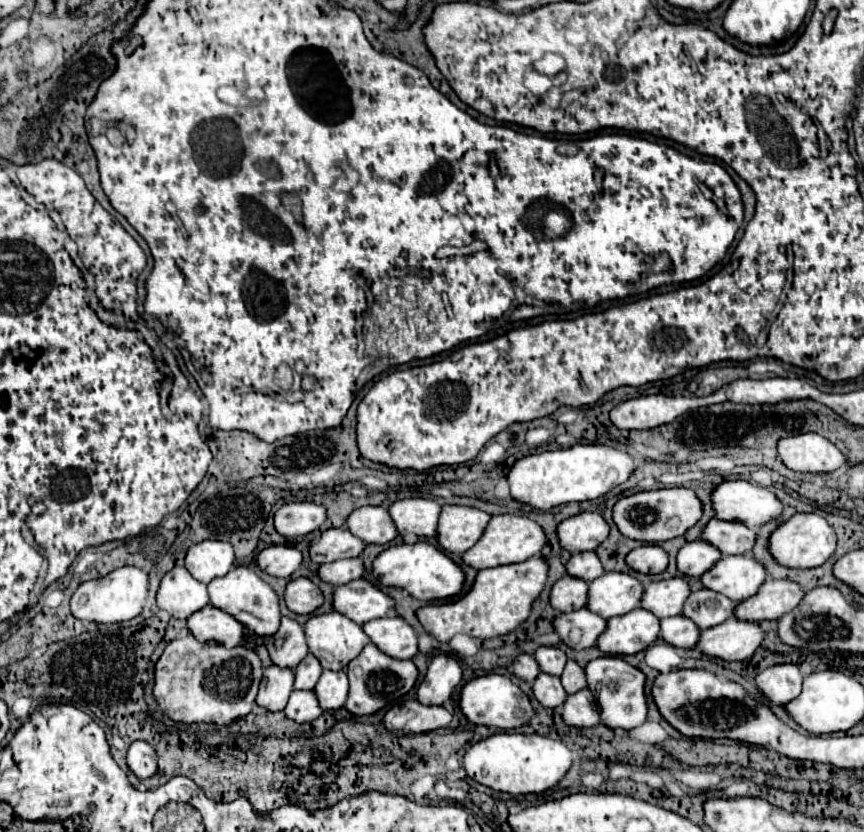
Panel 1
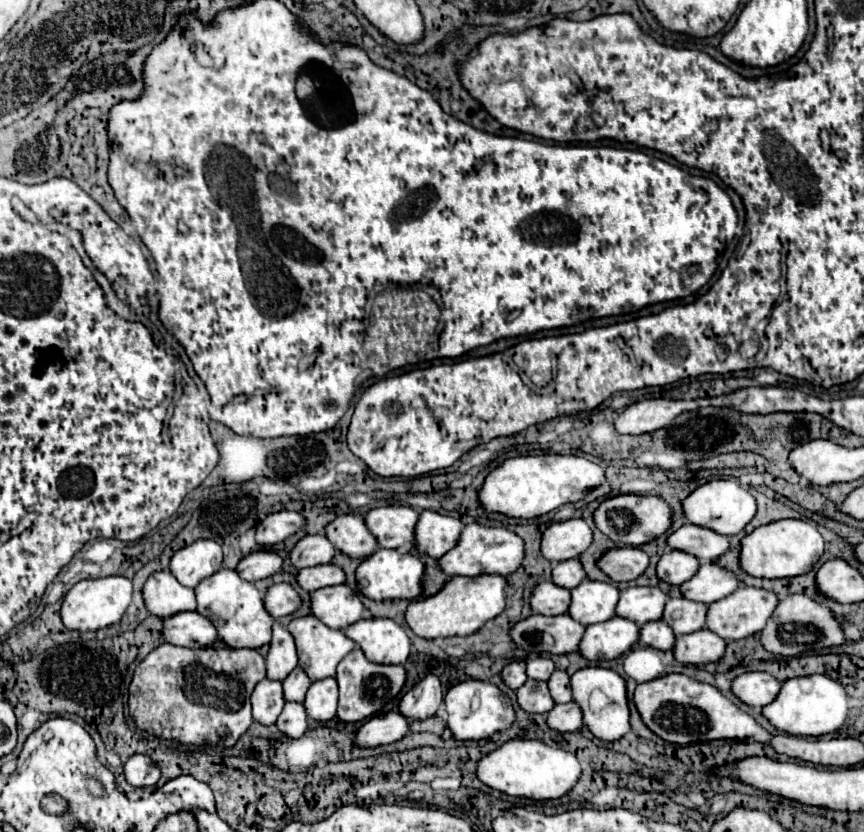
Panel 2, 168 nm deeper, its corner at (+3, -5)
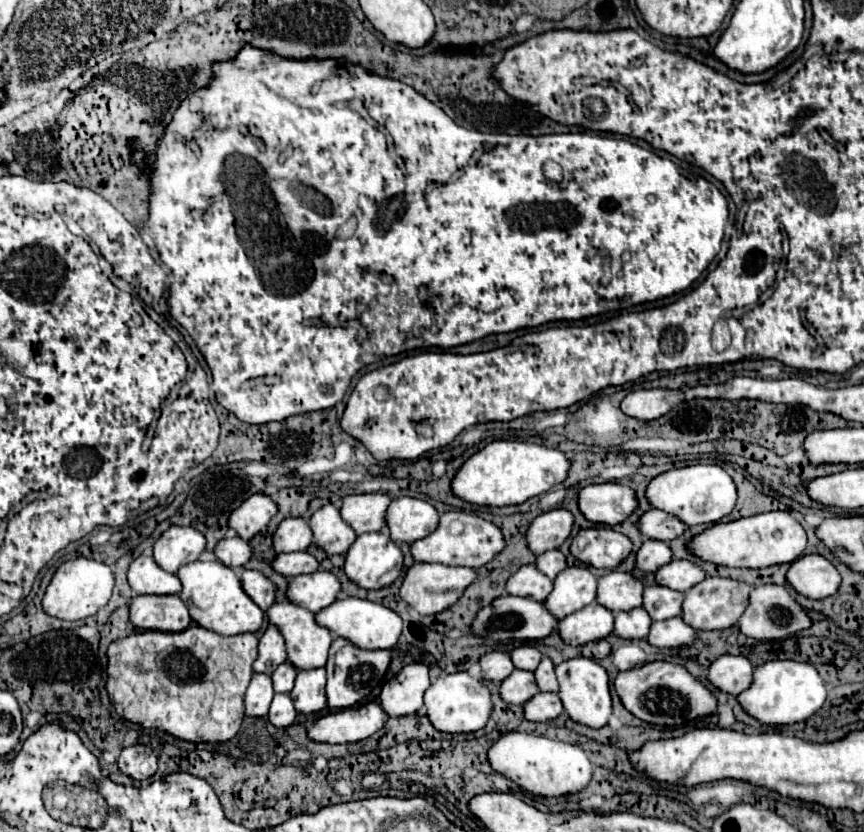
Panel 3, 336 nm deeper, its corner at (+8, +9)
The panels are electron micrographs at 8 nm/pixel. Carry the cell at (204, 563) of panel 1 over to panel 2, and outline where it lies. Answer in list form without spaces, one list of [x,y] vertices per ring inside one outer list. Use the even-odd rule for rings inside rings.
[[[196,540],[178,550],[170,560],[170,572],[180,584],[196,588],[200,580],[222,570],[222,546],[214,540]]]

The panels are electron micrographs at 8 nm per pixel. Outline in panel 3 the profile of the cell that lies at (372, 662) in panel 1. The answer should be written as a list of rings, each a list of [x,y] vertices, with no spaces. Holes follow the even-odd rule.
[[[335,638],[331,642],[329,650],[329,660],[327,660],[327,704],[331,708],[351,708],[365,700],[375,688],[381,686],[383,676],[389,668],[391,662],[391,652],[389,650],[361,650],[353,646],[345,638]]]

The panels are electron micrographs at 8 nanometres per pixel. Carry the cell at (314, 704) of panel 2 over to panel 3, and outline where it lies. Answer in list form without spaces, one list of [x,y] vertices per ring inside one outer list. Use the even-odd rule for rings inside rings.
[[[325,668],[301,670],[295,678],[295,688],[289,694],[297,712],[311,714],[327,706],[325,698]]]

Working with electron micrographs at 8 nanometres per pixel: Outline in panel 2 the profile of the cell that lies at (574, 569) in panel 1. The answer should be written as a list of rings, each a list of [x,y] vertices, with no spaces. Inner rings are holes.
[[[564,560],[558,562],[552,570],[552,582],[562,586],[562,588],[576,588],[582,580],[586,580],[586,572],[584,566],[580,564],[580,560]]]

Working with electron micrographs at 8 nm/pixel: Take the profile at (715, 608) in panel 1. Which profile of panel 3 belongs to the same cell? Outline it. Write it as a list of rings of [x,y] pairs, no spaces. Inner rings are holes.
[[[649,586],[643,590],[643,608],[651,614],[651,620],[667,620],[681,614],[683,594],[663,588],[663,586]]]

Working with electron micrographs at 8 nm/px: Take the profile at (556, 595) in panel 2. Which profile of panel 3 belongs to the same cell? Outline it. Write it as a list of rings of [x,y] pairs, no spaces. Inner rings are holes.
[[[535,564],[521,566],[509,580],[507,580],[507,594],[513,596],[527,596],[531,600],[543,602],[549,592],[553,590],[553,582],[541,574]]]

